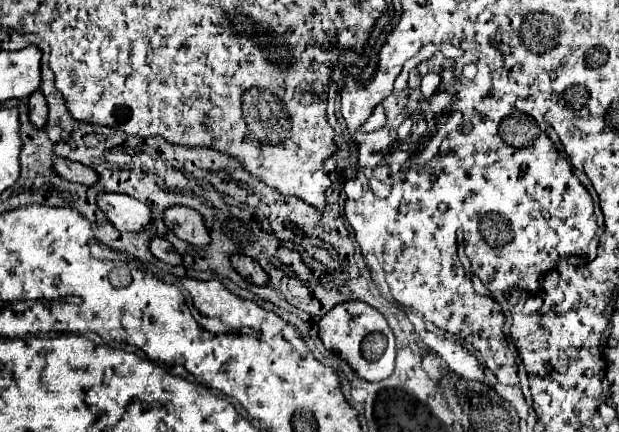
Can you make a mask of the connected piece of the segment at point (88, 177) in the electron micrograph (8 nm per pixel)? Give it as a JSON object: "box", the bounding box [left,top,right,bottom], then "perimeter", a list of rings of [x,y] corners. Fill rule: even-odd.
{"box":[52,157,98,185],"perimeter":[[[54,157],[52,169],[56,171],[56,175],[60,175],[60,177],[66,179],[66,181],[84,183],[84,185],[94,185],[94,183],[98,181],[94,169],[90,169],[90,167],[86,167],[86,165],[80,165],[80,163],[76,163],[76,161],[70,161],[70,159]]]}

